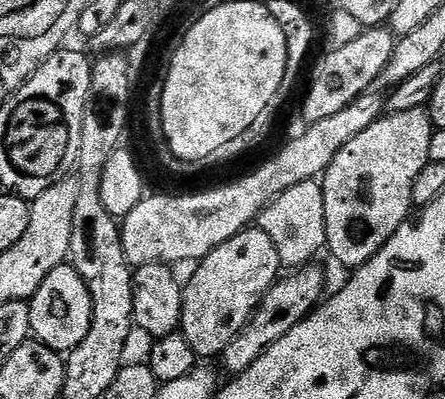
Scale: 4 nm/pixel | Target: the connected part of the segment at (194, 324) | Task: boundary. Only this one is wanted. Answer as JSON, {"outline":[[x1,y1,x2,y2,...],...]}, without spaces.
{"outline":[[258,226,244,228,194,265,195,273,183,289,181,331,196,357,222,357,225,346,233,342,241,326,255,313,263,295,280,279,279,267,279,253,272,239]]}

